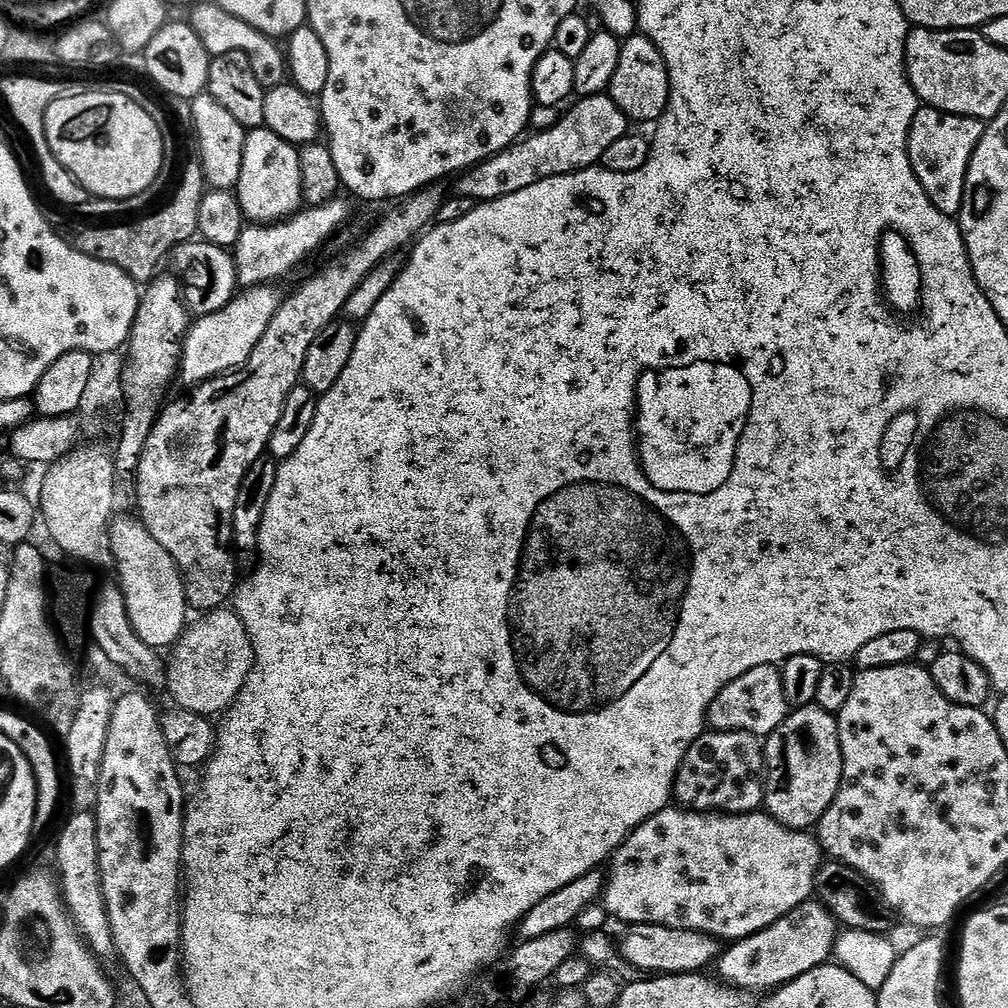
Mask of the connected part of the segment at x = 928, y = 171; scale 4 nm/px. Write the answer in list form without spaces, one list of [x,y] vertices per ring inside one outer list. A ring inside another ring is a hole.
[[[927,106],[918,109],[912,119],[908,135],[910,166],[918,182],[922,182],[930,202],[934,202],[942,214],[959,217],[970,158],[978,142],[982,142],[985,127],[985,121],[973,116],[959,116]]]

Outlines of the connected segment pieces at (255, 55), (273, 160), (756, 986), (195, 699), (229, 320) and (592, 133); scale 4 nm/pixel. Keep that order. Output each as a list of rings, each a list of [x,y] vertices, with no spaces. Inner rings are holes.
[[[215,2],[197,3],[196,7],[191,9],[190,16],[192,29],[202,38],[209,57],[241,52],[246,54],[246,58],[250,58],[250,66],[254,66],[254,74],[258,74],[258,82],[262,82],[264,89],[285,83],[289,75],[289,61],[286,59],[285,49],[280,49],[276,45],[279,43],[273,37],[242,22],[242,18],[234,18],[234,14],[222,10]]]
[[[266,127],[251,129],[244,137],[242,174],[234,189],[245,221],[253,224],[274,224],[295,216],[304,204],[302,166],[297,145],[278,138]]]
[[[811,900],[799,904],[766,930],[733,941],[716,962],[717,975],[723,983],[744,991],[775,990],[827,963],[835,949],[837,935],[838,925],[833,916],[819,901]]]
[[[219,607],[199,618],[201,620],[196,625],[193,623],[191,626],[185,627],[179,640],[172,645],[170,649],[172,658],[170,656],[167,661],[168,678],[170,693],[172,692],[173,698],[176,699],[174,704],[177,709],[192,711],[194,714],[212,718],[215,712],[227,713],[236,701],[236,697],[240,695],[240,691],[244,689],[244,683],[252,675],[254,653],[248,632],[231,607]]]
[[[272,286],[245,287],[239,294],[233,296],[230,303],[222,306],[222,310],[209,316],[199,317],[189,327],[188,335],[184,337],[184,353],[180,358],[178,380],[180,378],[182,383],[188,384],[187,386],[199,386],[205,380],[213,380],[216,376],[231,374],[236,369],[244,367],[248,363],[254,346],[258,346],[262,334],[266,334],[266,326],[270,326],[274,314],[281,306],[281,293],[276,293],[274,289],[275,287]]]
[[[611,95],[586,96],[575,102],[577,104],[568,113],[565,111],[552,129],[533,131],[497,156],[467,169],[459,177],[459,195],[477,202],[497,200],[506,198],[506,194],[518,194],[518,190],[526,190],[526,186],[534,186],[534,182],[599,165],[606,150],[610,150],[618,138],[629,135],[630,121],[613,102]]]

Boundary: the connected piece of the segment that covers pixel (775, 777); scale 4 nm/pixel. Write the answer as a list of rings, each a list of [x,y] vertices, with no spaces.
[[[815,706],[789,711],[788,717],[774,729],[764,744],[766,779],[764,782],[764,804],[769,816],[779,824],[797,830],[812,830],[834,802],[840,789],[840,779],[844,763],[840,749],[840,726],[837,717],[831,712]]]

